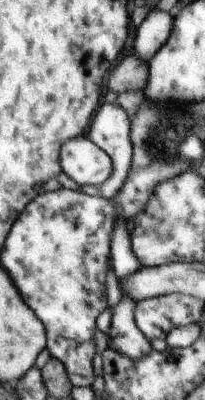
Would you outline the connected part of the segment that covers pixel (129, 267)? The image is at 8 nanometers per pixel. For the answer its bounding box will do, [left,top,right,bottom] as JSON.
[110,215,139,280]

